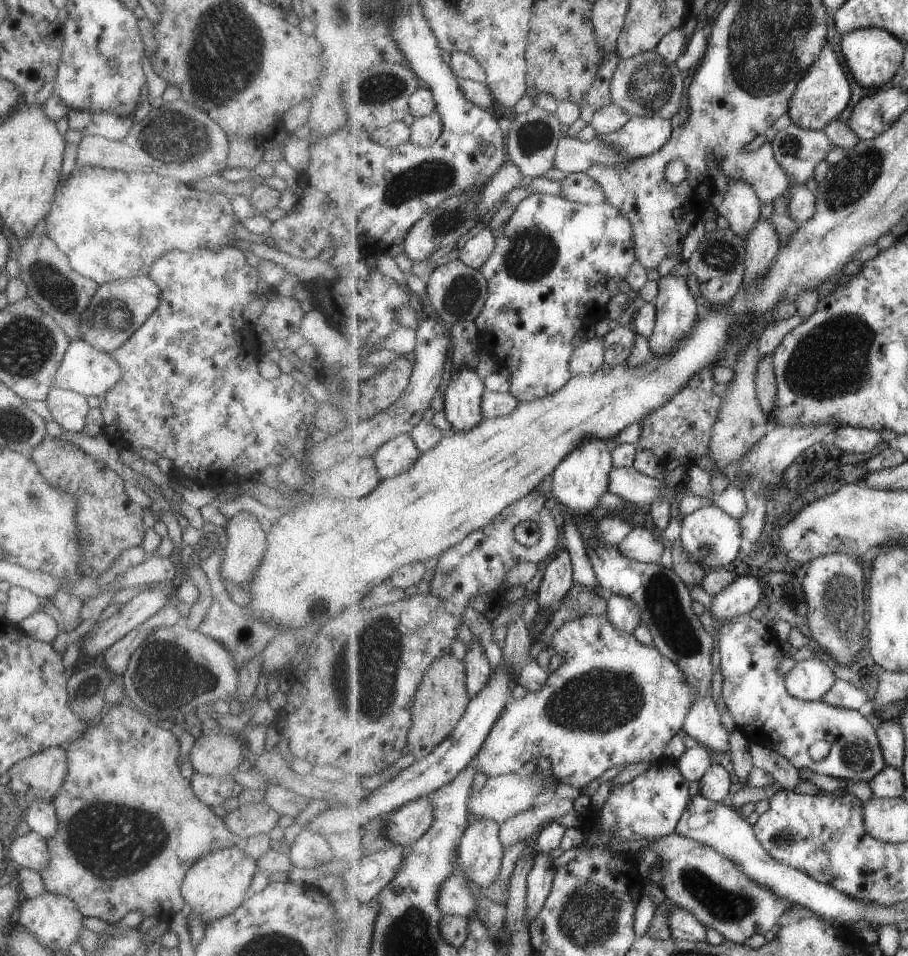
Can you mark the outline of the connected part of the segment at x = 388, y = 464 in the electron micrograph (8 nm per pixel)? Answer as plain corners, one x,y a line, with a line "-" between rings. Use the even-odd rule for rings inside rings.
403,433
381,445
374,458
378,473
384,480
413,468
421,455
422,452
410,433

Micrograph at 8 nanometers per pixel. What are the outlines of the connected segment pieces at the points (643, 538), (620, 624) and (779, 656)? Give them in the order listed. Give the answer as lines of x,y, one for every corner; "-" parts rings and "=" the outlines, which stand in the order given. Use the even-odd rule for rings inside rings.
635,527
618,545
629,558
644,563
659,563
668,546
664,539
659,540
651,530
643,527
=
615,593
609,594
606,615
617,628
630,633
633,633
643,621
642,610
637,602
=
747,615
714,627
715,634
719,637
718,652
721,659
720,668
724,677
718,690
725,700
727,711
733,716
735,724
748,734
752,741
757,741
759,744
781,753
798,769
806,767
818,774
854,782
857,780
871,782
888,765
880,747
878,725
870,716
865,716
862,710
844,709
825,704
823,701
806,701
794,697
786,685
787,674
779,674
779,664
785,656
781,650
781,644
779,644
780,639
765,623
761,619
-
817,740
825,740
831,748
824,759
815,761
809,754
809,748

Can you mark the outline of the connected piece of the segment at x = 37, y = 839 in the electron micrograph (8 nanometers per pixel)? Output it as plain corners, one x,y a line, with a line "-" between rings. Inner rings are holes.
33,831
17,835
8,846
7,856
19,866
39,872
48,861
46,840

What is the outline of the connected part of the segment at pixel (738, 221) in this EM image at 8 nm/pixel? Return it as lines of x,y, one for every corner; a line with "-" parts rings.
727,180
727,192
718,213
729,222
729,228
745,237
757,226
764,202
752,184

